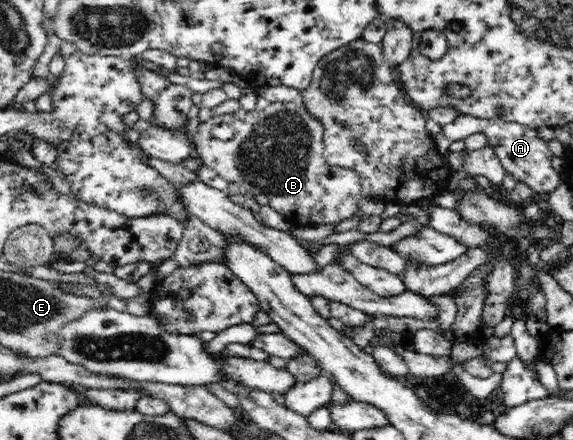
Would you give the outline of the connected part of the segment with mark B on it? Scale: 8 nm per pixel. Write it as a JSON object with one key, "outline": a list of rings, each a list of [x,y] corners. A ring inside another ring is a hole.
{"outline":[[[292,101],[270,103],[263,110],[245,111],[239,108],[233,114],[212,116],[209,121],[199,123],[191,132],[192,145],[197,149],[203,163],[221,178],[238,183],[245,192],[251,192],[262,202],[271,206],[291,226],[307,227],[312,225],[337,225],[347,219],[363,221],[367,215],[359,209],[363,195],[363,178],[350,168],[328,166],[324,159],[325,137],[321,121],[309,113],[304,102]],[[227,123],[233,129],[233,137],[221,141],[211,134],[213,127]]]}

